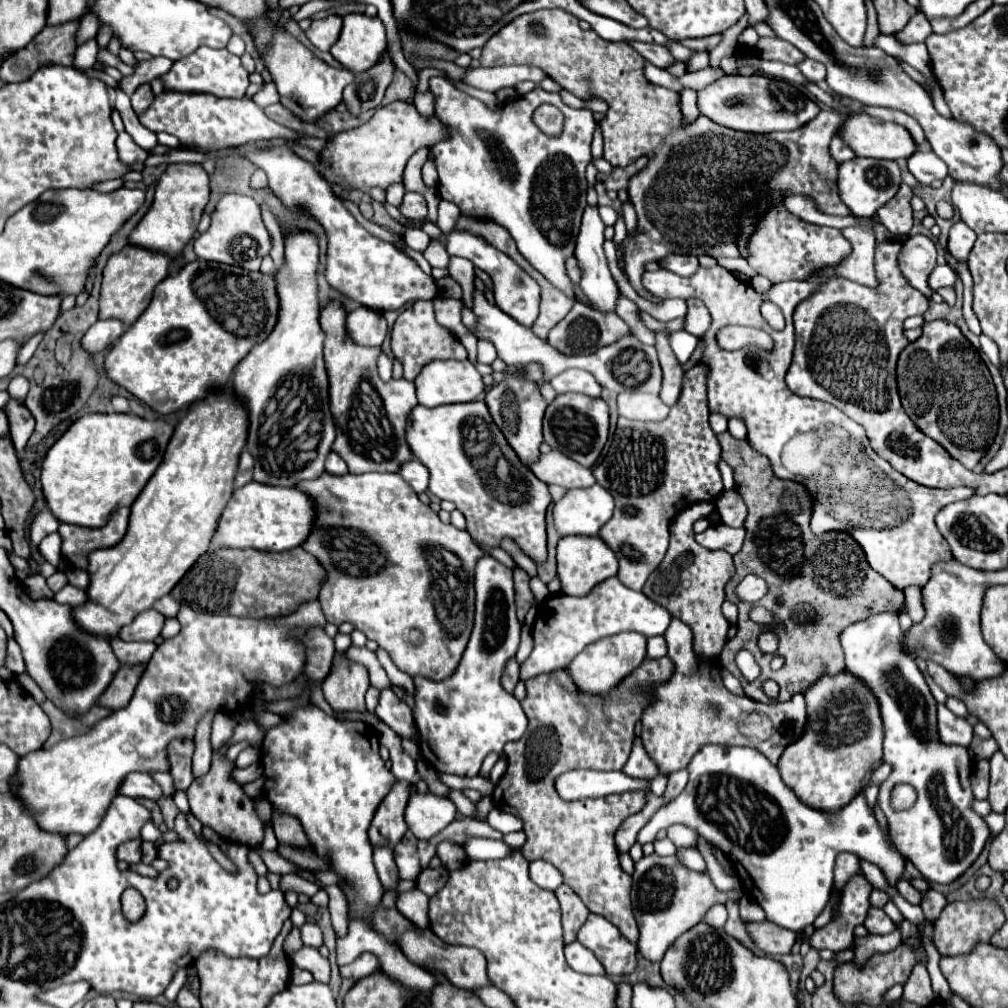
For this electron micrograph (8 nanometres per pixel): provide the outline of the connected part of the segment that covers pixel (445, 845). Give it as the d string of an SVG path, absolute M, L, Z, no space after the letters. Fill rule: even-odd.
M440 841L436 845L436 851L438 851L438 857L442 857L442 863L446 869L456 869L456 867L462 867L462 863L468 861L464 849L456 843L450 843L450 841Z

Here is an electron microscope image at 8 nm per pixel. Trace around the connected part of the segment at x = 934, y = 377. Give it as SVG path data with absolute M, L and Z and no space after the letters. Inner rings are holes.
M942 319L930 321L924 325L922 337L902 351L896 371L898 371L898 391L908 417L912 417L912 421L918 425L920 431L938 441L966 469L974 469L974 465L982 459L982 455L996 437L998 405L994 405L994 383L986 365L978 363L978 355L972 353L974 349L962 351L962 345L970 343L962 339L962 331L958 329L958 325Z

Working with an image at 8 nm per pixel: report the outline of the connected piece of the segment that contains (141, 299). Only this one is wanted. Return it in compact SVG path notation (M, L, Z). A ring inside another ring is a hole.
M126 245L122 251L114 253L104 267L102 293L100 293L100 305L102 305L100 319L118 317L126 327L130 327L150 305L152 291L168 275L170 261L172 261L170 255L162 251L150 251L138 245Z

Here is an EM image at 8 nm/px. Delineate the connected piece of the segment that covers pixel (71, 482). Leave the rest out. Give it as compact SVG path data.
M90 413L90 415L84 415L80 417L76 423L70 425L70 429L50 447L46 459L44 459L44 465L42 465L42 489L44 489L44 497L46 497L46 503L48 507L52 509L52 513L56 515L56 519L60 519L62 523L72 523L72 525L82 525L82 527L102 527L106 525L108 517L122 505L130 507L134 503L134 499L138 497L138 493L144 489L144 485L148 483L148 477L154 475L154 471L158 469L158 465L162 463L162 455L170 443L170 437L174 433L174 427L162 419L154 419L154 421L148 421L148 419L142 419L138 415L130 415L130 413Z

